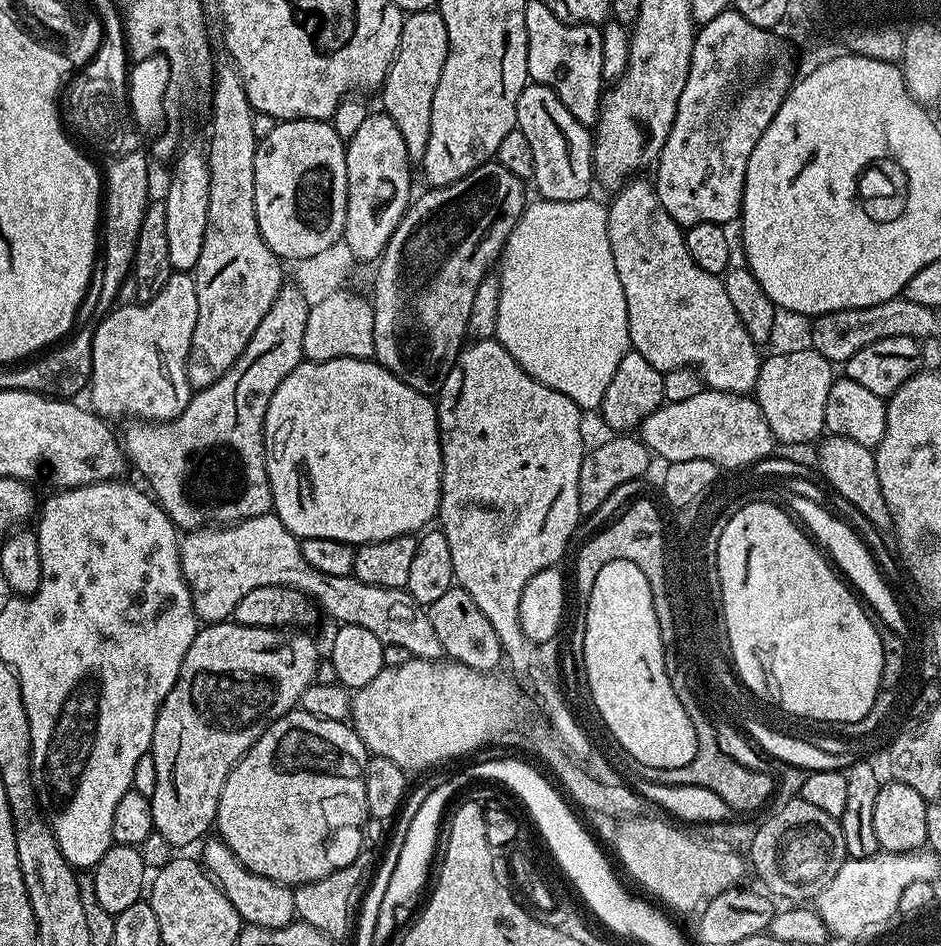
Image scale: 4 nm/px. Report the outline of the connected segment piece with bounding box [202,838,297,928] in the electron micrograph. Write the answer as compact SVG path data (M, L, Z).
M219 838L205 839L203 844L202 863L205 872L219 884L226 898L230 898L234 910L238 910L245 925L254 928L281 928L297 919L294 891L289 885L274 882L262 874L254 874L249 868L242 866L242 862L234 858L234 854Z

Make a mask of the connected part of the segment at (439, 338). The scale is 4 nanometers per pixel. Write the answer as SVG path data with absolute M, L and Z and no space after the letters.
M489 162L470 170L470 174L466 174L466 178L458 178L458 182L448 184L444 188L429 187L428 192L422 193L421 196L419 193L409 203L408 211L404 213L404 217L398 222L386 250L381 254L378 263L375 265L375 268L377 267L376 282L372 290L372 296L370 295L370 303L374 310L374 350L376 351L374 359L377 364L380 364L386 370L390 370L390 374L394 374L399 380L406 382L406 386L410 386L419 392L432 394L444 385L443 375L452 367L456 357L460 355L460 349L468 336L470 306L474 302L478 282L482 282L482 278L493 271L494 265L499 261L503 253L504 243L510 238L518 218L524 212L526 207L524 188L526 188L525 181L518 179L514 174L510 174L510 170L506 170L506 166Z

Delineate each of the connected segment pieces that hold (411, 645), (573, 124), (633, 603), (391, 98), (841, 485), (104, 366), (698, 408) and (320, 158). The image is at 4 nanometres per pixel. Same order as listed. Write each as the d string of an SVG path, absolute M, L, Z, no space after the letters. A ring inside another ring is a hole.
M275 514L246 518L237 524L197 528L189 531L185 536L188 537L180 540L180 565L192 595L197 621L208 624L227 621L235 613L238 602L242 602L242 598L246 598L250 590L258 590L258 586L286 586L303 592L323 615L325 612L326 615L333 616L337 625L363 626L385 645L404 647L409 657L437 661L444 656L444 647L442 642L438 642L438 634L434 634L434 626L430 626L427 611L408 591L402 588L370 586L359 580L355 574L331 576L314 570L310 562L302 558L300 540L293 532L286 530L286 526L282 526L282 522Z
M530 82L524 87L516 103L516 128L530 142L530 151L534 154L532 180L543 199L570 202L585 199L591 193L588 191L594 188L593 133L562 106L562 98L550 86Z
M608 564L604 567L604 588L596 588L596 600L591 602L584 661L587 663L585 674L587 677L592 677L592 692L596 692L596 702L599 704L600 710L604 716L608 716L608 722L612 724L612 731L617 732L619 738L628 744L630 754L634 754L637 759L637 765L646 758L650 758L651 764L664 764L668 768L686 766L692 761L696 753L696 731L686 712L680 712L682 702L678 702L678 698L674 694L674 686L670 686L670 678L666 674L664 665L664 647L660 637L658 618L655 616L654 599L651 598L646 574L642 574L642 570L638 566Z
M439 10L405 15L402 38L382 85L382 108L390 118L394 118L394 126L398 126L398 134L402 134L406 142L409 161L423 161L426 154L426 142L430 142L430 110L434 106L434 90L438 90L438 78L442 78L447 53L446 22L442 22Z
M825 435L819 441L820 447L820 472L824 475L823 483L833 488L839 499L850 502L880 533L884 534L891 529L892 519L890 510L886 506L886 498L882 498L882 486L878 486L878 472L876 470L876 454L872 448L862 446L845 436Z
M173 271L172 277L150 298L150 302L135 306L136 308L116 308L113 307L108 315L99 321L100 325L94 328L92 332L92 383L90 393L92 392L92 403L90 408L96 415L103 418L110 416L128 416L124 418L135 418L137 420L146 420L149 422L159 422L161 420L172 420L188 405L190 399L190 385L188 383L188 355L190 354L190 342L194 338L194 326L198 322L198 290L196 289L195 275L187 272Z
M711 390L694 394L685 401L662 404L643 420L638 436L641 443L653 455L658 454L665 463L702 458L703 461L714 462L722 470L751 467L767 459L776 447L773 432L753 397Z
M327 120L277 122L267 138L258 141L254 154L254 210L258 214L258 230L266 246L270 246L281 261L297 262L311 258L342 240L348 201L345 147L345 141Z

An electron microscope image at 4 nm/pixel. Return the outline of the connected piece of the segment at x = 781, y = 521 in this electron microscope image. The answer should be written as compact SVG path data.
M764 501L746 503L737 507L726 522L721 540L718 542L716 562L718 578L721 581L725 628L728 631L731 652L730 661L743 687L752 688L754 695L777 704L782 711L789 712L792 716L805 716L808 720L833 720L839 726L858 722L858 718L864 716L864 708L872 704L872 692L879 688L877 679L880 670L883 669L883 648L879 630L875 623L872 624L871 618L864 613L865 605L858 599L857 593L837 575L833 565L826 559L825 553L810 539L809 533L778 506Z

